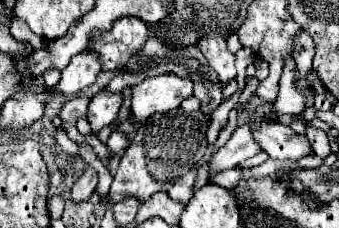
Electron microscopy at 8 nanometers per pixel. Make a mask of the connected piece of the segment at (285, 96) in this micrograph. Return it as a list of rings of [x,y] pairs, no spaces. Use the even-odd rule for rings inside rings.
[[[290,57],[285,59],[281,81],[279,81],[279,95],[277,95],[277,101],[273,103],[273,113],[277,117],[281,117],[284,114],[299,114],[303,112],[305,109],[305,101],[314,98],[312,91],[306,91],[305,95],[301,95],[293,87],[293,72],[288,67],[290,66],[290,62],[295,61]]]

